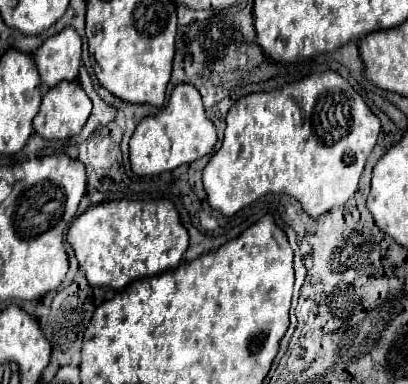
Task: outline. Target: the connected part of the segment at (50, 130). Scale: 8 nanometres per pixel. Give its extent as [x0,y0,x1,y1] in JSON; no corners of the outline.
[34,81,92,139]

